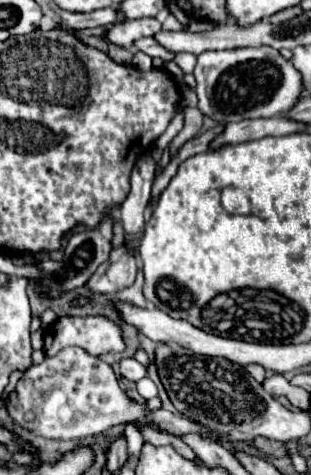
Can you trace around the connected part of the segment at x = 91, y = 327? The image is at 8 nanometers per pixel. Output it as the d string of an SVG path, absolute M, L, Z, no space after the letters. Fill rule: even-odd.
M89 315L89 317L59 317L53 325L45 329L45 355L55 355L63 347L83 347L91 355L103 355L103 353L121 353L125 345L125 337L121 331L121 325L111 321L109 317L103 315Z

